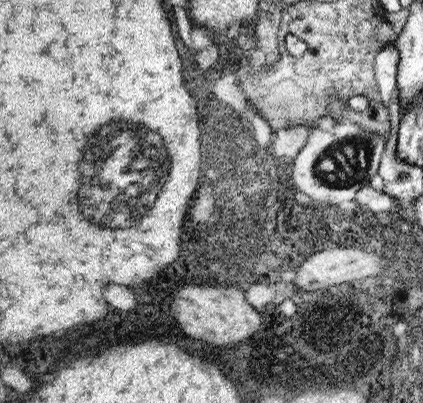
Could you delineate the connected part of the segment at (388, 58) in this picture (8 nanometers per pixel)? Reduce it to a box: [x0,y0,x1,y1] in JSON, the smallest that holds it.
[374,46,399,107]

